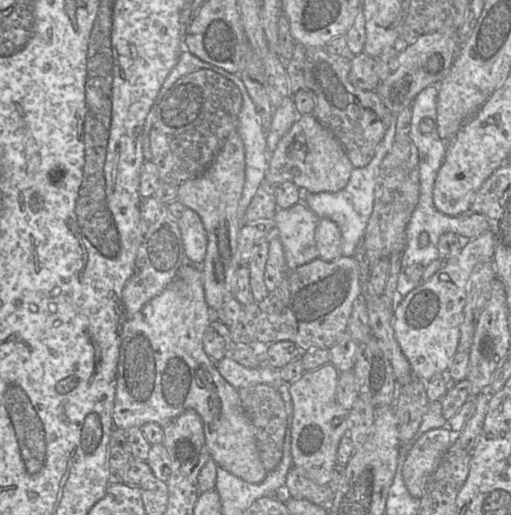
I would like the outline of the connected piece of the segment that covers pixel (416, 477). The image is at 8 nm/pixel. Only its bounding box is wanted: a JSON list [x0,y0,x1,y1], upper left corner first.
[402,426,455,499]

